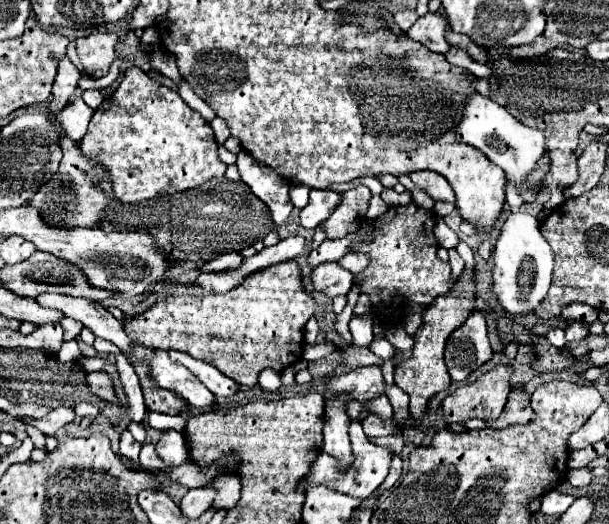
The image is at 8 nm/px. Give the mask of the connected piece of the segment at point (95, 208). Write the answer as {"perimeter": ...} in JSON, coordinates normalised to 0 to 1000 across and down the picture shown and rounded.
{"perimeter":[[[90,227],[90,235],[94,235],[97,250],[103,254],[103,269],[100,269],[103,307],[97,315],[94,334],[87,334],[87,342],[61,365],[61,372],[48,384],[48,391],[57,391],[67,403],[71,418],[84,429],[94,429],[94,433],[156,433],[163,426],[163,414],[166,414],[169,399],[176,395],[176,387],[186,384],[182,353],[176,349],[176,342],[166,342],[169,349],[153,353],[153,342],[169,338],[172,326],[163,319],[153,319],[153,311],[143,300],[136,300],[130,277],[107,258],[100,235],[94,227]]]}

